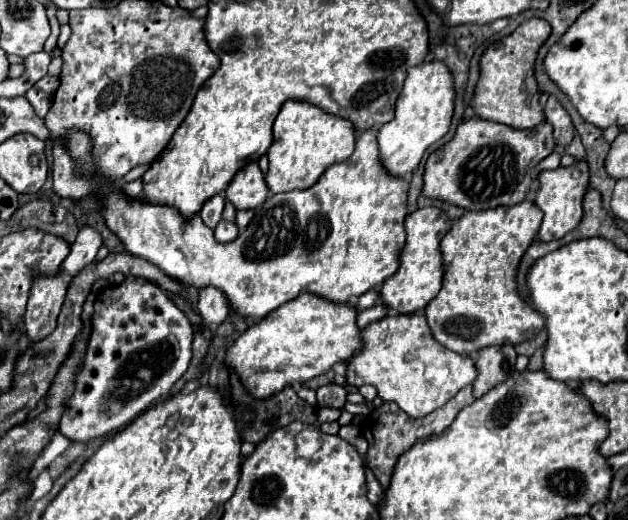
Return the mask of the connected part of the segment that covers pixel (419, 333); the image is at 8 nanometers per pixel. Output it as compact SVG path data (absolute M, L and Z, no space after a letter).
M425 313L387 315L363 331L363 349L349 361L347 381L355 387L373 385L383 401L395 401L409 417L419 419L453 399L477 377L469 355L453 353L435 341Z

